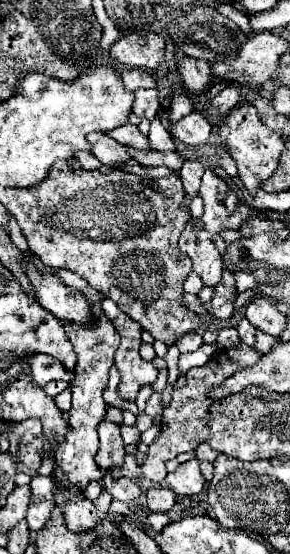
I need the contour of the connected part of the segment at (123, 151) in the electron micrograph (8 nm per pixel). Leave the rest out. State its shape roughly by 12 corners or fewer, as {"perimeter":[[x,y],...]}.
{"perimeter":[[91,132],[91,154],[105,166],[129,160],[127,148],[103,132]]}

